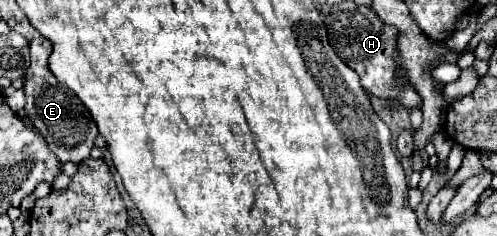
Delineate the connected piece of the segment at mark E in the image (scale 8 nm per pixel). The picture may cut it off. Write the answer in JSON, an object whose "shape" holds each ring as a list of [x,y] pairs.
{"shape":[[[37,36],[29,42],[31,48],[31,66],[25,76],[25,112],[31,118],[35,130],[45,138],[49,150],[61,160],[61,162],[75,162],[89,158],[93,140],[99,134],[97,126],[89,114],[89,110],[81,104],[81,100],[67,88],[61,88],[57,78],[51,74],[47,66],[47,58],[51,54],[51,44],[43,36]]]}

